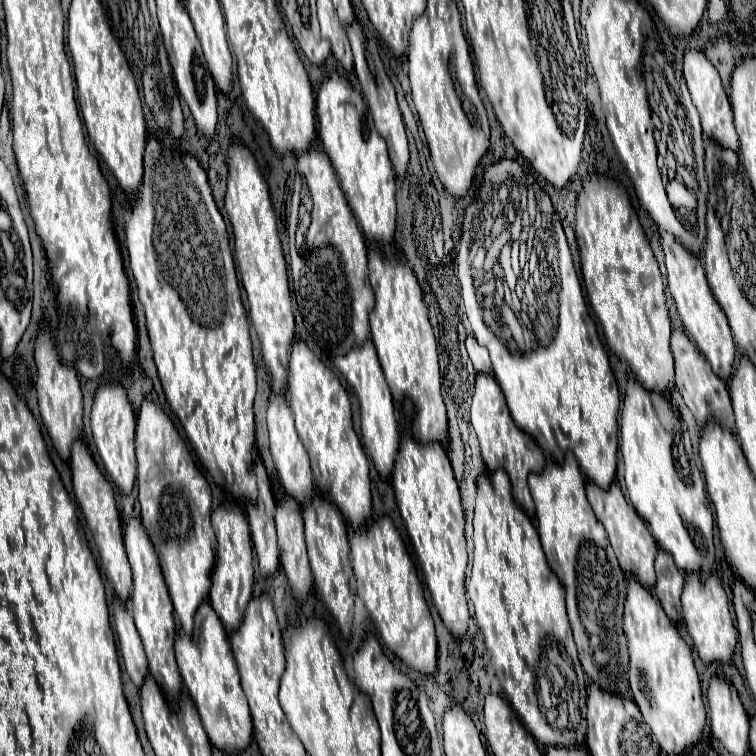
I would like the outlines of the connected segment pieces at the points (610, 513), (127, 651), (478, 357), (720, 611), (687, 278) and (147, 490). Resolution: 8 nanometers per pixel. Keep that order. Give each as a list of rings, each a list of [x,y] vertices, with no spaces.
[[[594,482],[586,484],[586,494],[588,494],[588,502],[596,514],[596,518],[604,524],[610,544],[616,552],[616,558],[620,562],[620,568],[626,574],[634,574],[646,588],[654,586],[654,556],[656,556],[656,540],[652,538],[646,522],[636,514],[636,510],[632,510],[632,504],[626,500],[624,492],[620,490],[620,486],[614,482],[610,486],[610,490],[600,490],[600,486],[596,486]]]
[[[116,598],[112,608],[114,608],[114,624],[118,632],[120,654],[124,658],[124,668],[132,678],[132,682],[140,688],[148,674],[148,662],[146,662],[144,646],[140,642],[140,634],[136,634],[136,624],[132,622],[132,614],[128,612],[124,602]]]
[[[468,334],[468,338],[466,338],[466,350],[468,350],[468,356],[470,356],[476,372],[486,372],[486,374],[492,372],[488,350],[484,350],[484,346],[480,346],[476,342],[476,338],[472,338],[472,334]]]
[[[690,574],[684,584],[682,594],[682,614],[688,628],[688,634],[694,640],[694,646],[698,650],[698,656],[704,662],[730,662],[734,648],[736,648],[736,628],[730,614],[730,604],[726,590],[722,582],[716,576],[708,576],[706,580],[700,580],[700,574]]]
[[[662,234],[662,248],[666,254],[666,272],[668,272],[668,288],[676,302],[678,314],[682,318],[686,334],[696,342],[700,352],[710,362],[716,376],[720,376],[724,382],[732,378],[732,364],[736,360],[736,344],[730,334],[728,320],[724,318],[724,312],[720,310],[720,304],[714,302],[712,292],[708,290],[706,274],[696,274],[696,268],[700,268],[698,256],[694,256],[690,250],[680,246],[672,234]]]
[[[150,398],[142,402],[138,414],[136,458],[142,522],[154,548],[158,548],[160,566],[170,590],[170,598],[174,602],[176,618],[180,620],[184,632],[192,634],[192,620],[198,606],[208,598],[210,572],[214,566],[216,538],[210,524],[210,486],[200,474],[174,422]]]

